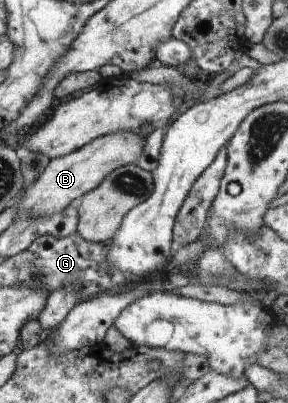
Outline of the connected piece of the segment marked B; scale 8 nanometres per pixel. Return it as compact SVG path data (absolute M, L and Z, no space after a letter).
M130 130L112 132L97 137L75 152L52 158L37 181L22 194L17 206L18 215L51 216L64 211L71 203L77 203L85 193L98 188L116 168L134 164L142 153L145 140L146 137Z

